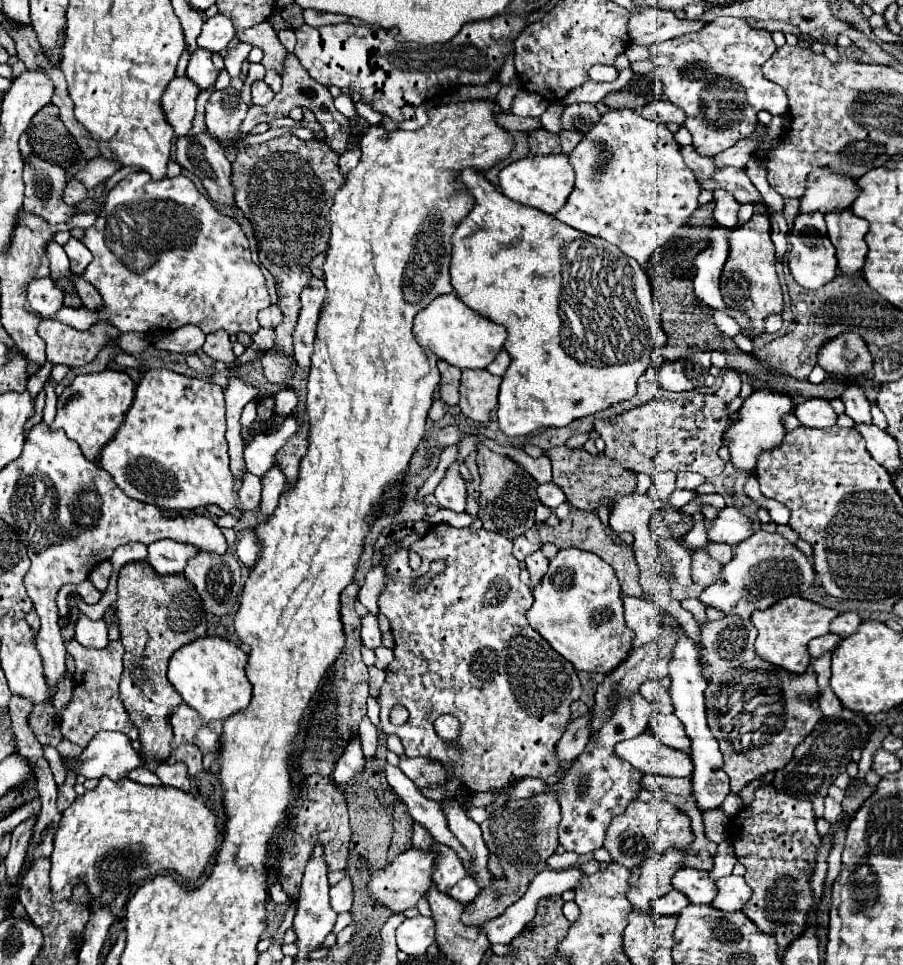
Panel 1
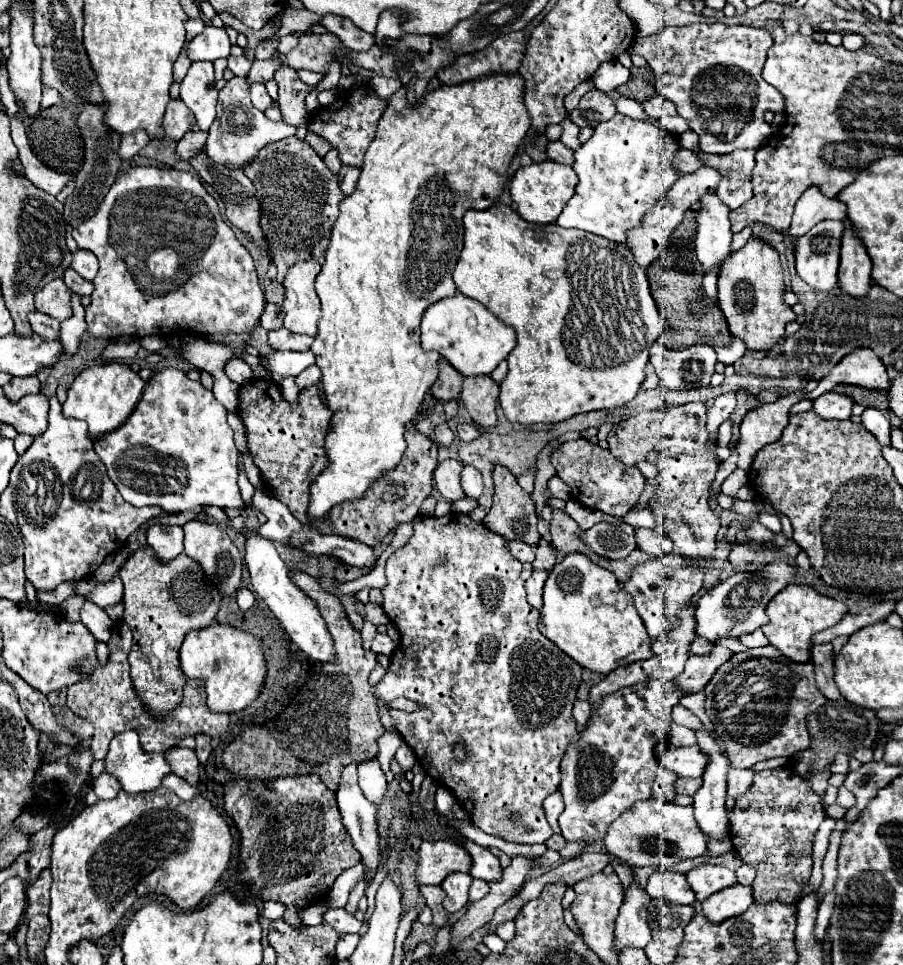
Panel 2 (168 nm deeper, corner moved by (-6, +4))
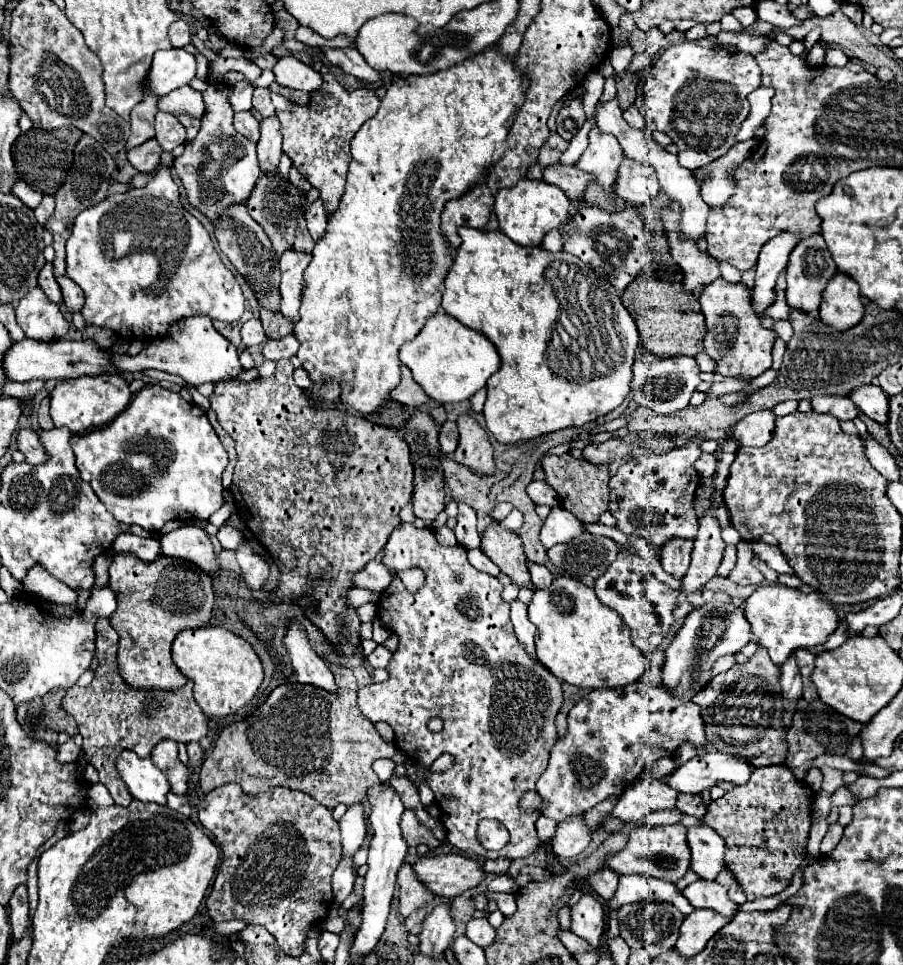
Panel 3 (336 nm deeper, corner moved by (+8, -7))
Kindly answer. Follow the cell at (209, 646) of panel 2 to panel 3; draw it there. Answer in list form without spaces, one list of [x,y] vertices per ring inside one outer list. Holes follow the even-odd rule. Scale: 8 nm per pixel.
[[[225,627],[185,629],[173,641],[173,661],[193,679],[193,697],[207,717],[227,717],[247,705],[263,681],[263,667],[253,647]]]

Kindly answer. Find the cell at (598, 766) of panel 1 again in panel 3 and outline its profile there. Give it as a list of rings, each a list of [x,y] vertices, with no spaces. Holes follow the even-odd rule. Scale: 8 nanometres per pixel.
[[[633,683],[633,687],[621,687],[621,691],[597,689],[585,695],[567,715],[567,735],[557,739],[551,749],[551,759],[547,769],[537,781],[537,791],[547,799],[543,815],[555,821],[567,819],[569,815],[579,815],[611,795],[621,795],[627,783],[633,783],[651,763],[663,757],[673,757],[679,745],[691,743],[695,749],[709,745],[705,737],[705,723],[699,707],[693,701],[673,699],[661,687],[649,687]]]

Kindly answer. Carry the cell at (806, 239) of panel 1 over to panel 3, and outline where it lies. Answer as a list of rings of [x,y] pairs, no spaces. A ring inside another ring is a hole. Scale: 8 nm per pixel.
[[[817,233],[813,235],[813,239],[805,239],[805,243],[797,243],[797,247],[791,251],[789,257],[789,265],[787,265],[787,303],[791,309],[799,309],[799,311],[817,311],[821,305],[821,295],[829,283],[829,279],[837,273],[837,267],[827,251],[827,245],[823,241],[823,237]]]

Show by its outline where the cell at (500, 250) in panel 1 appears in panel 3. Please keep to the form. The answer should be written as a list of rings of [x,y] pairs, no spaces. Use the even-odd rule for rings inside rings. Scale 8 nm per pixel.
[[[461,227],[459,237],[463,239],[463,243],[455,251],[453,265],[451,265],[451,269],[445,277],[441,307],[447,315],[455,317],[465,327],[483,333],[495,345],[495,349],[499,351],[501,369],[487,381],[487,401],[485,401],[485,409],[483,409],[485,425],[493,433],[493,437],[503,445],[527,441],[527,439],[535,439],[535,437],[541,437],[541,435],[547,435],[547,433],[553,433],[553,431],[559,431],[559,429],[581,427],[581,425],[595,421],[597,417],[603,417],[605,413],[613,411],[617,405],[621,405],[625,401],[625,397],[629,395],[631,365],[633,365],[633,359],[635,359],[635,349],[639,345],[639,331],[637,331],[633,317],[623,307],[621,297],[617,295],[617,291],[613,291],[613,285],[609,285],[609,281],[599,279],[599,275],[593,275],[585,267],[585,263],[581,265],[577,257],[573,257],[565,251],[547,253],[541,247],[521,247],[521,245],[513,243],[501,231],[479,231],[479,229],[473,229],[473,227]]]

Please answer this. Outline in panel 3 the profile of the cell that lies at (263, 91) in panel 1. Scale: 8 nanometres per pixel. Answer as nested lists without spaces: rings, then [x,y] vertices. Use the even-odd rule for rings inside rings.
[[[243,111],[243,113],[237,113],[235,119],[233,119],[233,125],[235,129],[247,137],[249,141],[257,143],[259,141],[259,121],[249,113],[249,111]]]

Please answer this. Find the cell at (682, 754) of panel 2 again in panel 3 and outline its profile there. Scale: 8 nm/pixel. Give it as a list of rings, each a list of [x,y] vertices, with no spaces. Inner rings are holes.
[[[711,749],[705,755],[695,755],[691,761],[683,763],[671,777],[669,787],[679,793],[701,793],[715,787],[717,783],[745,785],[753,773],[751,763],[745,757],[719,753]]]

